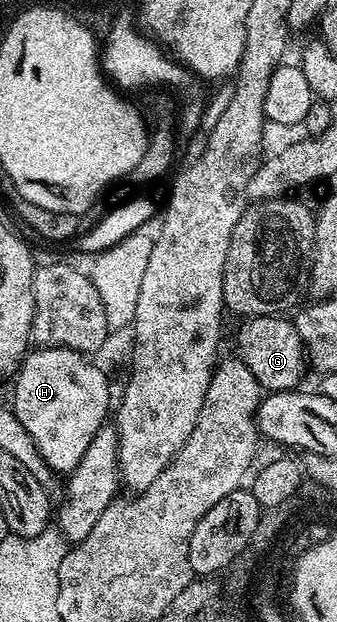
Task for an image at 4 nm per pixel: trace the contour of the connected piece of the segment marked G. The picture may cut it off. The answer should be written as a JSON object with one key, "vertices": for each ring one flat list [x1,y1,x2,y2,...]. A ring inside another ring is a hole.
{"vertices":[[284,316,248,318,236,330,236,350,241,362,254,372,265,391,294,390,301,385,300,377,306,371,306,355,300,343,295,321]]}

